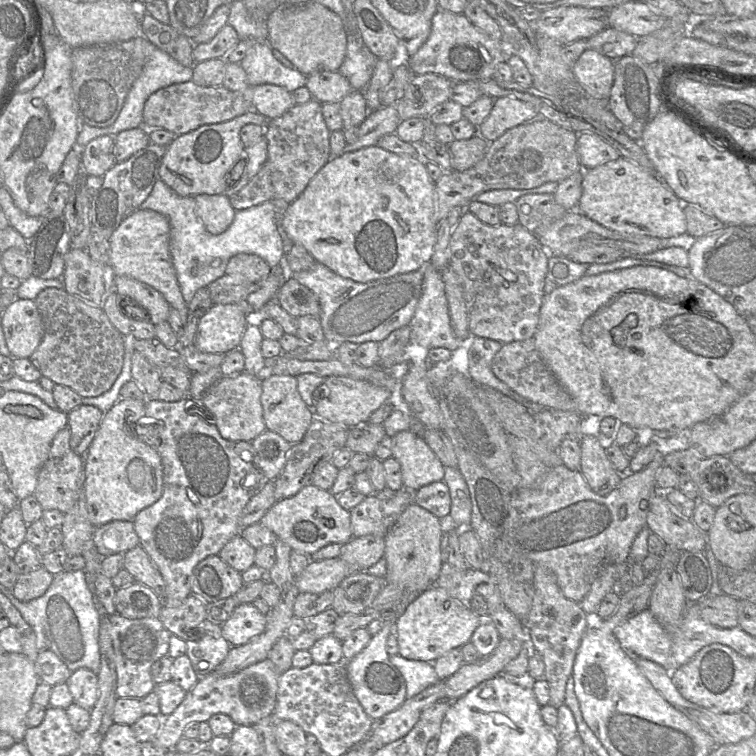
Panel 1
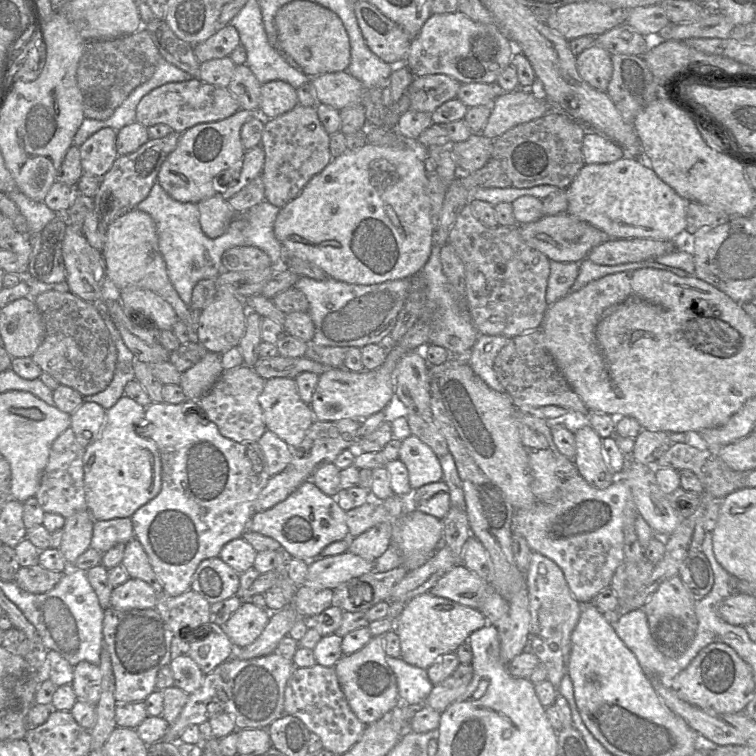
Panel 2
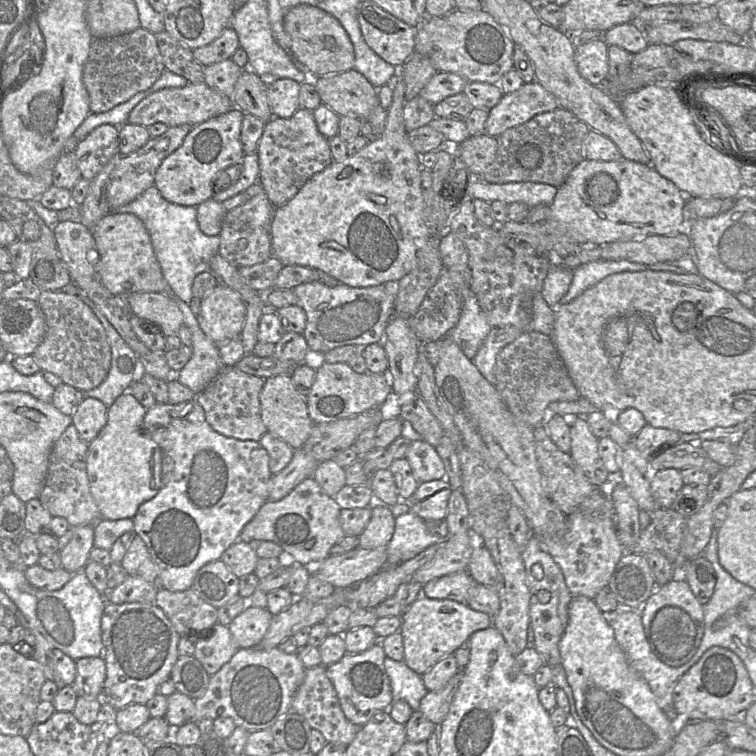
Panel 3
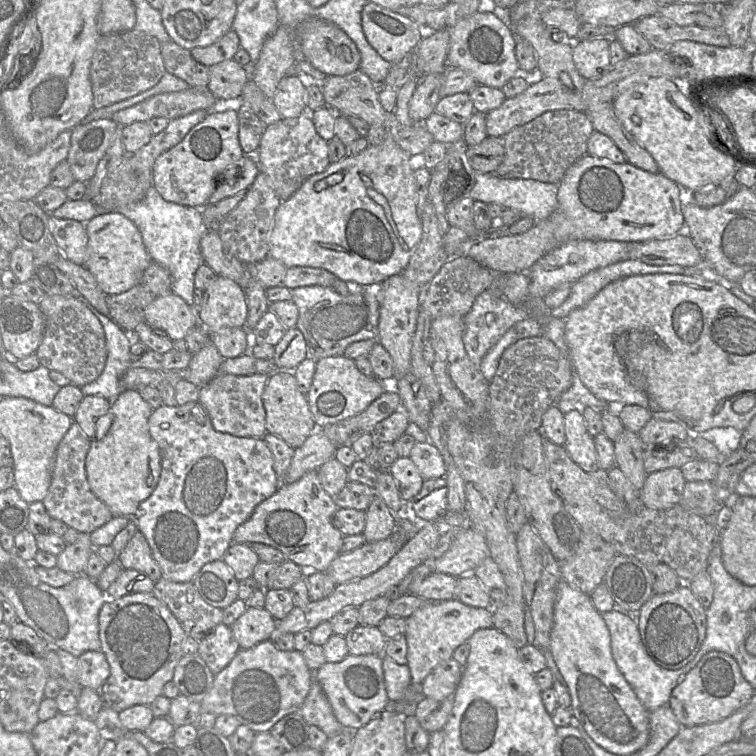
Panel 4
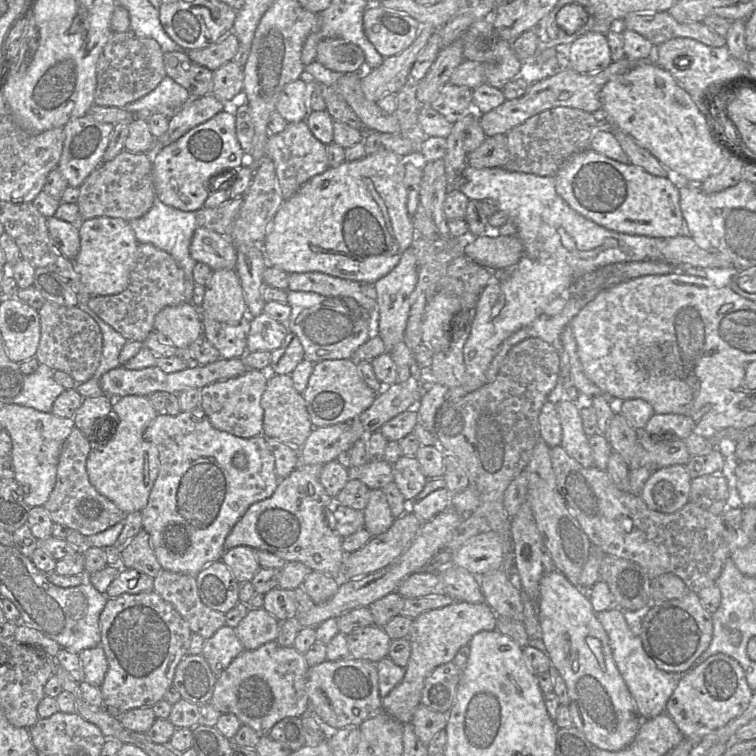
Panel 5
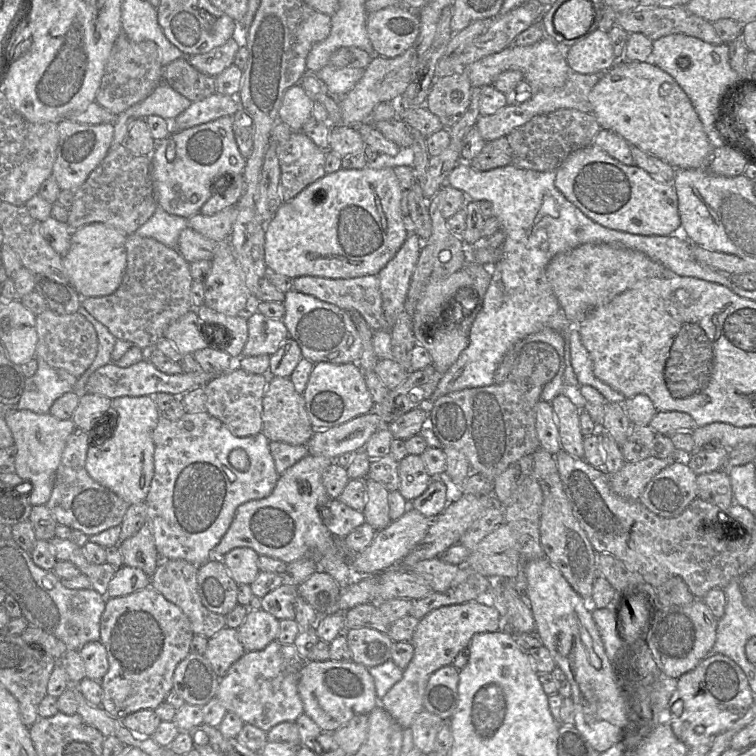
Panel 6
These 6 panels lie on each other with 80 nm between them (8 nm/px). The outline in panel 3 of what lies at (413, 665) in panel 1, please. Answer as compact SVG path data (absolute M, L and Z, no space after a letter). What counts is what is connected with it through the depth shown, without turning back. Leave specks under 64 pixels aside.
M384 658L384 667L390 681L394 701L405 701L413 711L419 709L422 698L427 694L422 675L411 670L404 661Z

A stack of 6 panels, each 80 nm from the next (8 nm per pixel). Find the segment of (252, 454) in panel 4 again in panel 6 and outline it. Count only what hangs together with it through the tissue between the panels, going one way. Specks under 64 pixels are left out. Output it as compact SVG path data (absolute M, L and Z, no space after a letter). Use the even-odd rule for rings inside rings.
M207 411L185 413L180 419L171 421L165 417L159 418L159 421L152 432L152 439L155 445L154 453L154 476L151 481L149 492L145 499L147 507L147 523L154 537L156 549L160 559L182 559L194 565L201 566L203 563L211 559L211 551L219 544L225 533L227 532L237 508L248 501L266 498L274 490L279 478L279 474L275 467L275 461L270 451L270 440L262 433L247 436L237 437L233 435L228 428L218 419L211 416ZM234 449L243 449L249 458L249 469L246 472L241 472L235 469L229 462L229 454Z

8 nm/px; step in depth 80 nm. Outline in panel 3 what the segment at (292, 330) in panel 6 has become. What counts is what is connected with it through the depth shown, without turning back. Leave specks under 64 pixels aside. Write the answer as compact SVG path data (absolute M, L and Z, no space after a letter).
M320 281L302 283L293 288L298 305L301 306L307 316L307 323L303 335L312 355L322 355L334 348L345 345L366 346L373 343L382 343L385 328L395 314L395 286L379 285L369 287L351 287L340 283L329 287Z

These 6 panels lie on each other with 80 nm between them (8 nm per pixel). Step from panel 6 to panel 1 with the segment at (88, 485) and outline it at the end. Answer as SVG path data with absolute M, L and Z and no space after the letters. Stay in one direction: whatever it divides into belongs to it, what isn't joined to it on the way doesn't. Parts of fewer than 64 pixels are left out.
M66 426L54 437L48 459L40 469L34 496L44 510L59 510L66 514L78 500L85 482L84 458L70 447L70 428Z

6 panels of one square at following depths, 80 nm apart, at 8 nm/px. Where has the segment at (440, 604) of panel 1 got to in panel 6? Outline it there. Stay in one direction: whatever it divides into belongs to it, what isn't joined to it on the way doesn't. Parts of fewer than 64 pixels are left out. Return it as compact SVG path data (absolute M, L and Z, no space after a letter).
M487 599L441 606L432 610L419 619L410 641L414 647L414 655L406 669L403 670L402 678L379 700L379 705L402 728L410 727L415 717L424 710L423 697L430 676L441 667L451 665L457 654L468 647L474 635L499 630L502 630L502 617L498 610Z

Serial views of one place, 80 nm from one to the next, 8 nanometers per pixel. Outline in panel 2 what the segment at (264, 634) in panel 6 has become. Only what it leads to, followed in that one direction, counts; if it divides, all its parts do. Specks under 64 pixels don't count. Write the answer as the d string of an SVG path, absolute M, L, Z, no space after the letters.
M244 600L221 627L234 647L240 649L257 639L266 627L270 614L267 608L260 608L250 600Z

